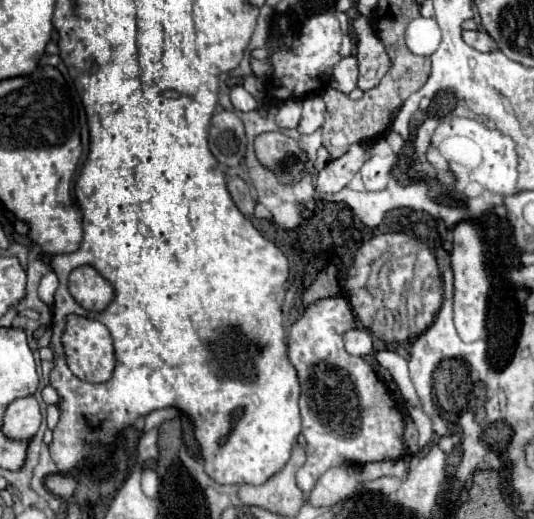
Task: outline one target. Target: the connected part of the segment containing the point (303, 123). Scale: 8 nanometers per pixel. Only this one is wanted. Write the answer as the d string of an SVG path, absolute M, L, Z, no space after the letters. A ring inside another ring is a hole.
M322 97L306 99L304 107L302 107L302 119L298 123L298 131L300 133L314 133L316 129L322 127L324 115L326 115L326 105L324 105Z

